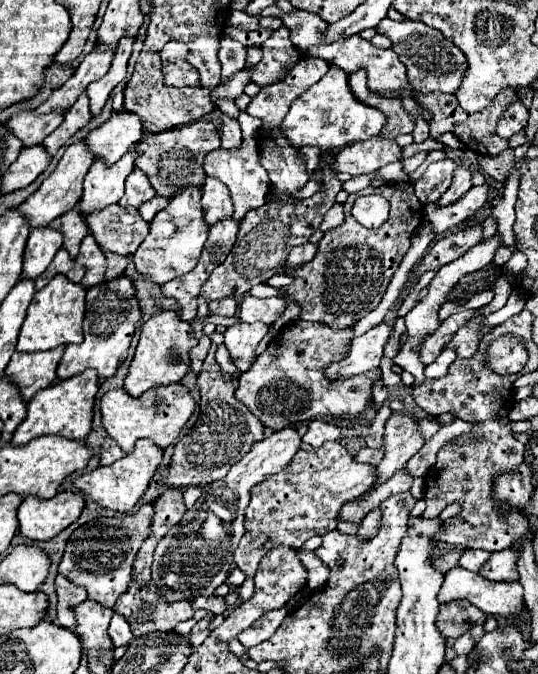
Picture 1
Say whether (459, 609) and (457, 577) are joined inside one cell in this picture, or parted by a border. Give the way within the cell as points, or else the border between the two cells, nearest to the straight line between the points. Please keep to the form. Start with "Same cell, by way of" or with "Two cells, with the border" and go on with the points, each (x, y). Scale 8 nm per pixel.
Two cells, with the border (441, 603), (453, 602), (454, 600), (468, 600), (470, 604), (473, 604), (476, 608), (479, 608), (483, 613), (486, 613), (488, 615)

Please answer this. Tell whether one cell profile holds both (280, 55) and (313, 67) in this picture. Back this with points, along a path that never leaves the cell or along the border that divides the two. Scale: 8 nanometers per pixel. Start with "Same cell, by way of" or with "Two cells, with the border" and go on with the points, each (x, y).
Two cells, with the border (262, 87), (280, 81), (286, 75), (286, 72), (301, 60), (302, 54)

